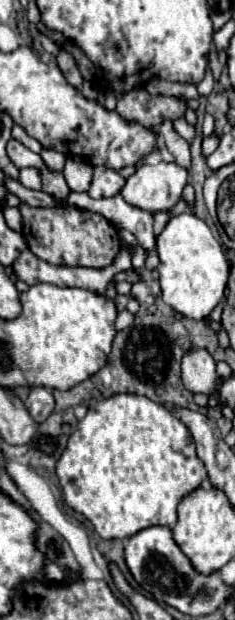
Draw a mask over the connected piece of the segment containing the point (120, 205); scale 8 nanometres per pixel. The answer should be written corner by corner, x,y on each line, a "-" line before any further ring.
71,192
67,202
71,206
75,206
75,208
83,208
83,210
97,212
97,214
105,216
117,228
125,228
125,230
133,232
135,238
139,240
139,244
145,250
151,250
153,248
153,244
155,244
155,236
153,236
153,214
127,204
119,194
117,196
111,196
111,198
93,200
85,192
83,194

